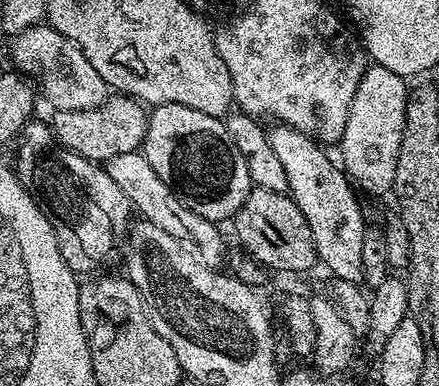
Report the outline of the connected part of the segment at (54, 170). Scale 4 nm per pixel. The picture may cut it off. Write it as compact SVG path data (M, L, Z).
M48 123L26 124L19 133L16 148L17 180L41 205L42 212L51 222L67 266L74 274L96 273L101 259L116 246L117 231L130 223L129 199L123 190L119 190L119 186L115 186L115 182L111 182L100 163L58 146Z

